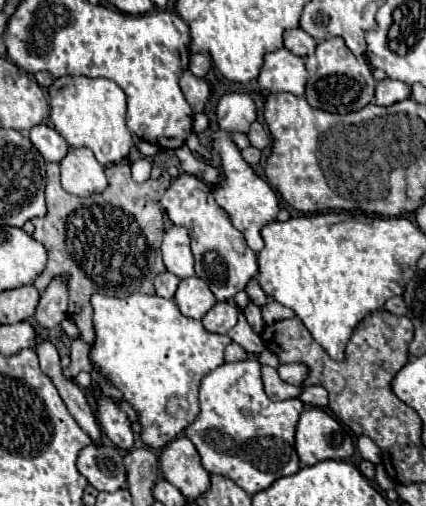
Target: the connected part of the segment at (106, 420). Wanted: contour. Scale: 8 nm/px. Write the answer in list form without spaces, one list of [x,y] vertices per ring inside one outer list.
[[[98,396],[98,422],[104,434],[120,448],[132,450],[134,448],[134,433],[130,422],[136,420],[136,412],[128,402],[112,400],[106,396]]]

